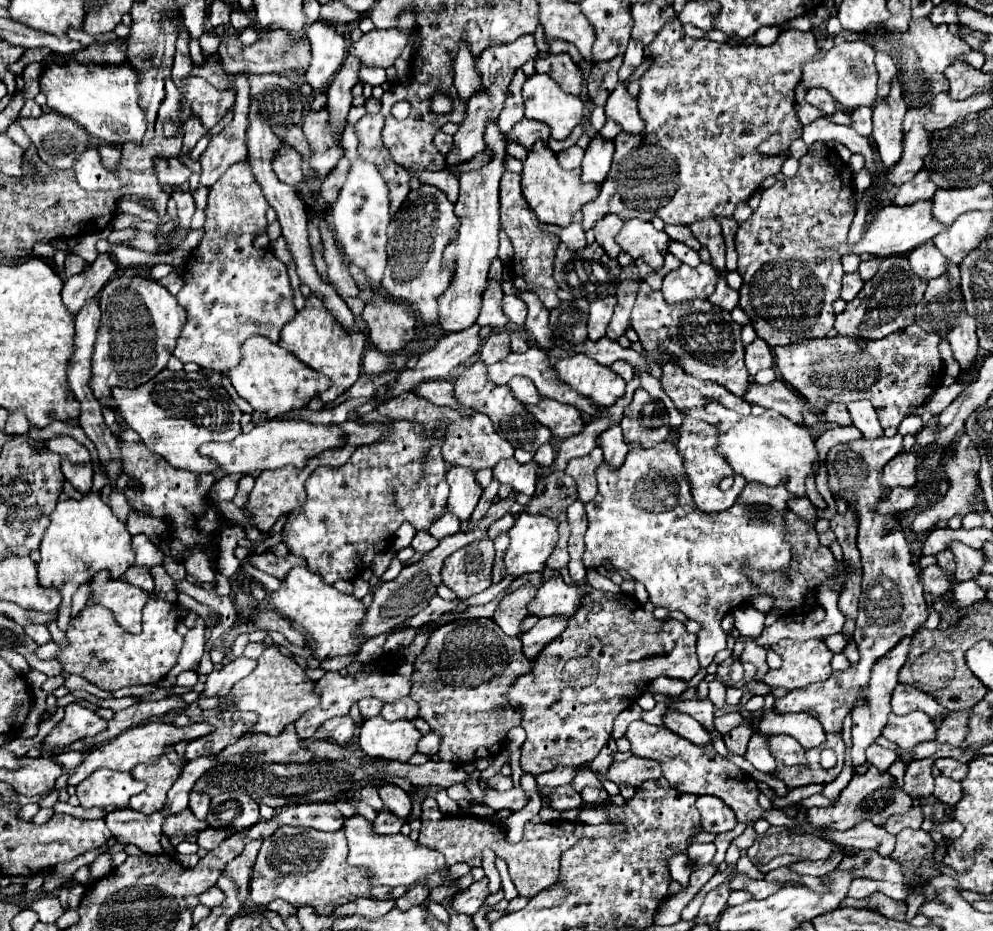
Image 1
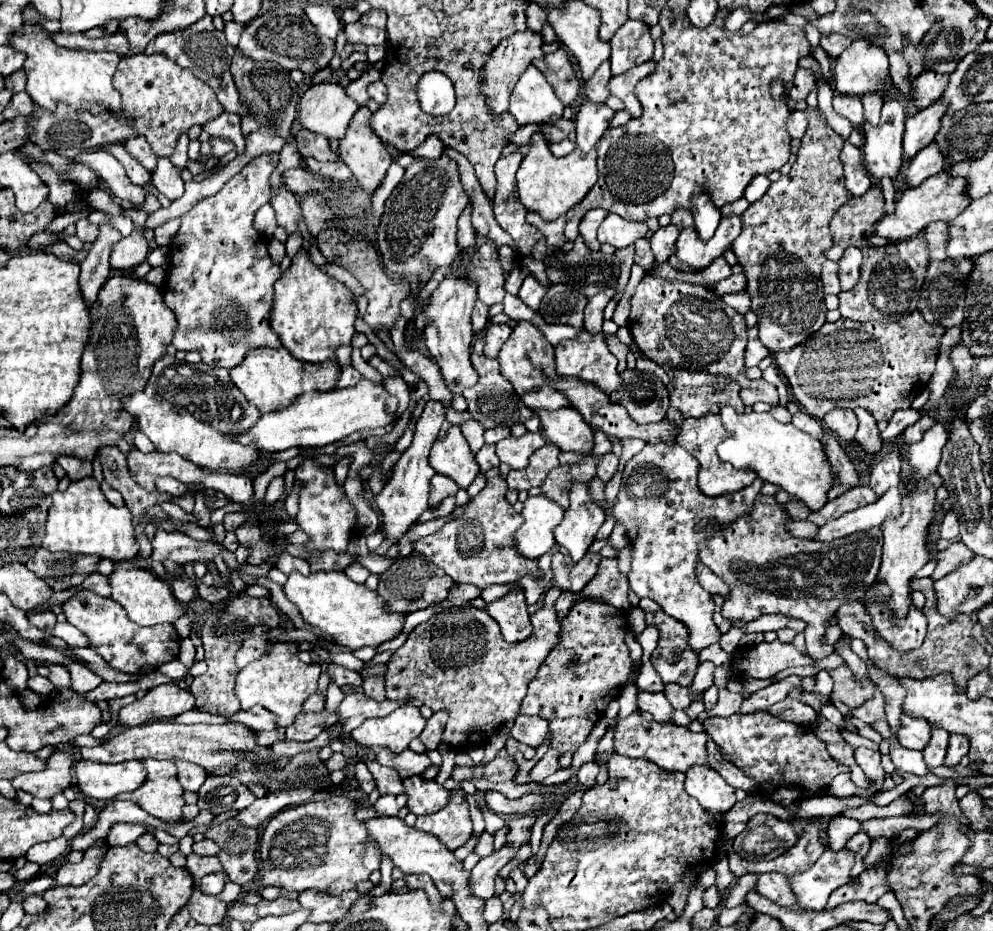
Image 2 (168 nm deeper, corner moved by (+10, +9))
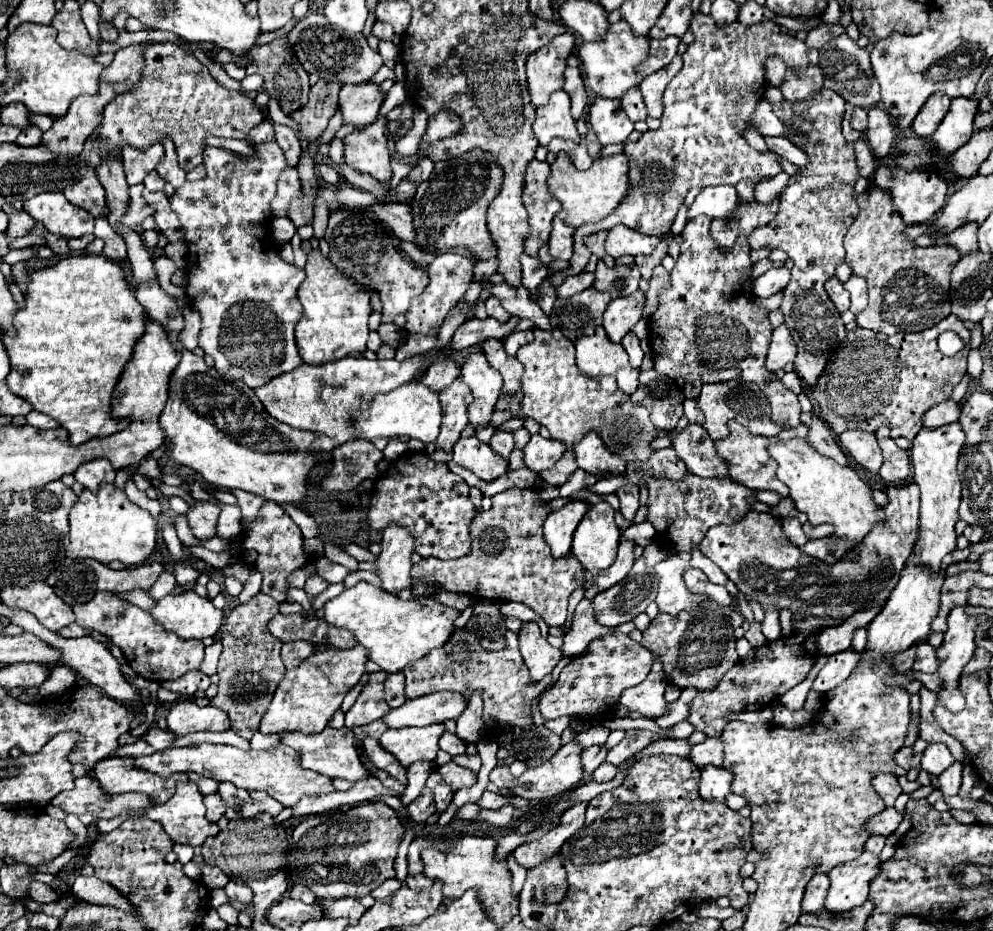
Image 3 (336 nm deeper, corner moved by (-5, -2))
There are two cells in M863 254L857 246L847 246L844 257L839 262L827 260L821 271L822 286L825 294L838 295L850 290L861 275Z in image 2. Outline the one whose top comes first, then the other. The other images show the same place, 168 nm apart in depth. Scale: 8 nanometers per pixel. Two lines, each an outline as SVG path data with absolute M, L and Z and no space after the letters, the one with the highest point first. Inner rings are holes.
M847 246L844 257L839 261L839 278L843 291L850 290L861 275L861 265L863 264L863 254L857 246Z
M827 260L821 271L822 286L825 294L838 295L842 292L839 278L839 262Z

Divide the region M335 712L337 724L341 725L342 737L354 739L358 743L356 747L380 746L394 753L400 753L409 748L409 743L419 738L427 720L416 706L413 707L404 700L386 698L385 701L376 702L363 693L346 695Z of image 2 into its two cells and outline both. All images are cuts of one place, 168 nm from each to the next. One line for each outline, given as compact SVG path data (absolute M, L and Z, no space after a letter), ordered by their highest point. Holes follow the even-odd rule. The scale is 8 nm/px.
M363 693L346 695L335 711L337 713L337 724L341 725L342 737L348 738L349 733L360 727L364 721L370 718L384 717L393 713L397 707L401 707L405 703L404 700L388 698L385 701L376 702Z
M405 703L384 717L364 721L360 727L349 733L349 739L354 739L358 748L380 746L400 753L409 748L413 739L419 738L426 720L416 706Z

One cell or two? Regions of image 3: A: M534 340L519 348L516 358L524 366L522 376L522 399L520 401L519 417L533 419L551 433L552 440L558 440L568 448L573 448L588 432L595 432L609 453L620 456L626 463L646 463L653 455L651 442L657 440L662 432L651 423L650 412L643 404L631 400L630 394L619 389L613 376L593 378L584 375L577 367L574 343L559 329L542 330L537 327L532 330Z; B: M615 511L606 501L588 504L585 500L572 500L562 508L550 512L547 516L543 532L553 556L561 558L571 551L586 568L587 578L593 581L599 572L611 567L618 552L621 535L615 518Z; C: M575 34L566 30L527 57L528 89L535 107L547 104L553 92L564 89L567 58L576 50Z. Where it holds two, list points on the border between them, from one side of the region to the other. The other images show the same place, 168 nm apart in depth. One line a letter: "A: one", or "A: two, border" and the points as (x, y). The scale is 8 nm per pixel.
A: one
B: two, border (591, 504), (576, 525), (570, 550)
C: one

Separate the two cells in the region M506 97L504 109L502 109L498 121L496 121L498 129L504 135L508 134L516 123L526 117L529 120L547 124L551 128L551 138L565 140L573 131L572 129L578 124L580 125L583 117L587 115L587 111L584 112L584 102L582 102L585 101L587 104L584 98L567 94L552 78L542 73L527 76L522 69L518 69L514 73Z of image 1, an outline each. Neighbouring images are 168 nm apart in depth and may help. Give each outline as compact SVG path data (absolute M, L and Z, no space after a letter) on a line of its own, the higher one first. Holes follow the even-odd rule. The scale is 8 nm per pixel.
M518 69L518 71L514 73L510 87L508 87L504 109L502 109L498 121L496 121L498 129L500 129L504 135L508 134L511 128L524 118L522 88L524 82L528 80L528 77L522 69Z
M535 73L528 77L522 88L522 97L524 101L524 117L529 120L543 122L551 128L551 138L555 140L565 140L568 138L575 126L580 125L583 117L587 115L584 112L584 102L586 100L581 97L573 96L562 91L560 86L548 75Z

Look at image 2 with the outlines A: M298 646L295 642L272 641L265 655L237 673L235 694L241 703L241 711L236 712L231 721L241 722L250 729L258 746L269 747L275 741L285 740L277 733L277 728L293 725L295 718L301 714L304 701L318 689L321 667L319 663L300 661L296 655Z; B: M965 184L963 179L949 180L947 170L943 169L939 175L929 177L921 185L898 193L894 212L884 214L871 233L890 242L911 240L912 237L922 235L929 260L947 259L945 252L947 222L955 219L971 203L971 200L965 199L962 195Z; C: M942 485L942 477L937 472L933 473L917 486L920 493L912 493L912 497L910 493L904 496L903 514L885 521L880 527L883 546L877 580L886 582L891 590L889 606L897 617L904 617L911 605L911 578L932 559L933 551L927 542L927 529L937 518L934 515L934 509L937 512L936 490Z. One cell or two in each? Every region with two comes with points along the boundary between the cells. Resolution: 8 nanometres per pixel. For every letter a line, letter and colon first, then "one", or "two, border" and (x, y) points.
A: two, border (241, 710), (260, 704), (275, 716), (275, 723), (278, 726)
B: two, border (946, 222), (943, 220), (933, 221), (922, 234)
C: one

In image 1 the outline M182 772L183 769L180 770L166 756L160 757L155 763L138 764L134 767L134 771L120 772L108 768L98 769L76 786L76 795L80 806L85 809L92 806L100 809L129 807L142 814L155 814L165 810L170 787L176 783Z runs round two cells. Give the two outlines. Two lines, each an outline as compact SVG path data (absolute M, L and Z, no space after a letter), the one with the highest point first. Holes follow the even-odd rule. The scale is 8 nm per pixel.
M166 756L160 757L155 763L136 765L131 771L132 777L145 783L145 790L130 798L129 808L147 815L164 811L170 787L182 772L183 769L180 770Z
M108 768L92 772L76 786L76 795L83 808L121 809L129 807L130 798L145 790L145 783L134 779L131 771L120 772Z

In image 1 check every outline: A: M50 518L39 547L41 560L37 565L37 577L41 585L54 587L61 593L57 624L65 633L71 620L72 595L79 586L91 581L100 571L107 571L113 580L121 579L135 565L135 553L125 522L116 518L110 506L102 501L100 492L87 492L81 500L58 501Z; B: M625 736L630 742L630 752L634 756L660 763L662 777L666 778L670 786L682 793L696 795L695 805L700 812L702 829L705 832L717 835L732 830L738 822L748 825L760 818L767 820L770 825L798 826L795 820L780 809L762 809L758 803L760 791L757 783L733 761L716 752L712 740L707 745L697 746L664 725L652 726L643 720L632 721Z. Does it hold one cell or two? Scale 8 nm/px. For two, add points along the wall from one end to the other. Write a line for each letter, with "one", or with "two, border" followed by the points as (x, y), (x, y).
A: one
B: two, border (697, 797), (705, 794), (719, 797), (733, 811), (738, 821)

